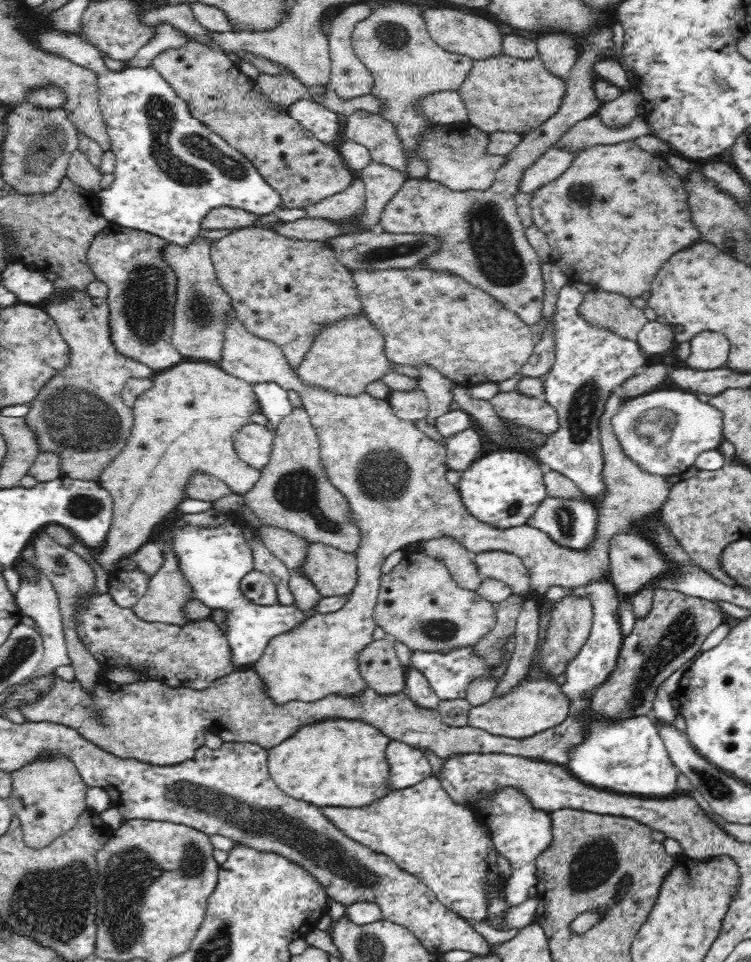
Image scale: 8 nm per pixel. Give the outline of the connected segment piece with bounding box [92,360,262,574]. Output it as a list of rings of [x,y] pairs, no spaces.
[[[194,360],[156,374],[152,380],[154,390],[136,400],[132,408],[136,426],[124,452],[98,478],[114,498],[114,520],[106,542],[92,552],[96,564],[108,574],[116,572],[116,564],[132,558],[144,544],[154,542],[156,528],[172,518],[178,504],[186,500],[184,486],[194,472],[220,478],[230,492],[240,496],[246,496],[262,476],[262,470],[242,462],[234,448],[238,428],[248,424],[254,412],[260,412],[250,384],[226,374],[216,364]]]

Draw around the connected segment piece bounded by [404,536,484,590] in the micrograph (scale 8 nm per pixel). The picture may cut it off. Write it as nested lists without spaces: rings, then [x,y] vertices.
[[[438,536],[438,538],[428,538],[418,542],[416,546],[406,546],[406,554],[426,554],[432,556],[434,560],[440,560],[450,576],[460,584],[460,588],[466,590],[478,590],[484,578],[478,574],[478,568],[474,564],[474,554],[464,548],[456,538],[450,536]]]

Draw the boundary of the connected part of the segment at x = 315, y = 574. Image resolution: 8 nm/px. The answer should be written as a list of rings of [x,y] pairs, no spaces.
[[[322,542],[306,544],[302,576],[316,586],[322,598],[348,596],[358,582],[358,556]]]

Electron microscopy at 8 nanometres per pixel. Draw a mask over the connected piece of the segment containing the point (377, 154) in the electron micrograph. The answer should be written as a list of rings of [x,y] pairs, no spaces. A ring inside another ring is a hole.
[[[356,110],[354,114],[350,114],[344,140],[358,142],[360,146],[368,148],[372,162],[386,164],[408,174],[404,150],[400,146],[396,130],[380,114],[372,114],[366,110]]]

